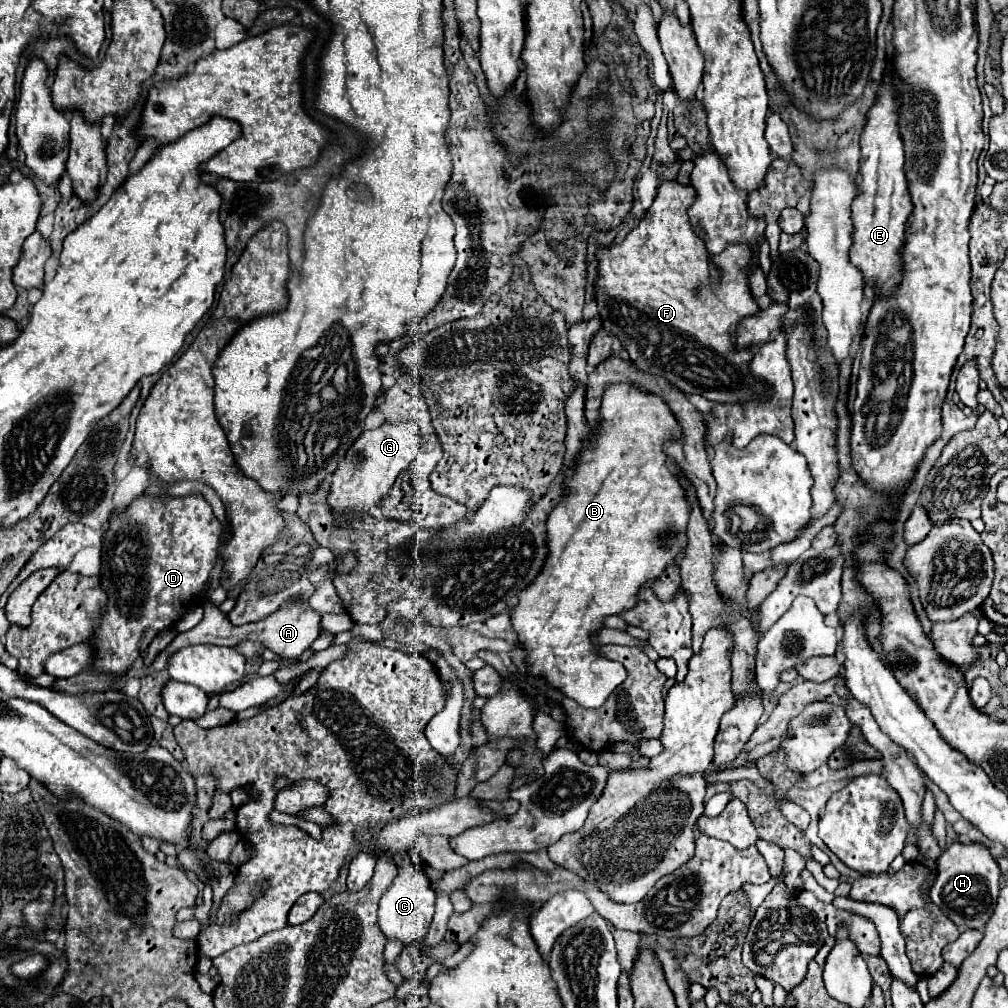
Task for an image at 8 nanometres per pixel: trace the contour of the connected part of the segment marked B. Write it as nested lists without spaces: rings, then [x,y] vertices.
[[[627,383],[609,387],[601,403],[601,429],[593,433],[597,445],[589,445],[581,453],[581,463],[573,469],[565,499],[561,499],[561,503],[549,513],[549,563],[545,563],[545,571],[541,571],[537,583],[521,591],[519,603],[511,611],[513,629],[517,631],[521,645],[527,649],[529,671],[545,677],[551,687],[557,687],[581,707],[601,707],[613,689],[627,677],[621,663],[597,655],[589,635],[601,629],[605,615],[615,615],[633,607],[637,603],[639,587],[647,585],[653,575],[661,575],[661,571],[673,563],[687,545],[685,525],[689,519],[685,491],[671,475],[663,453],[663,441],[681,437],[679,425],[663,399],[645,395],[645,391]]]

